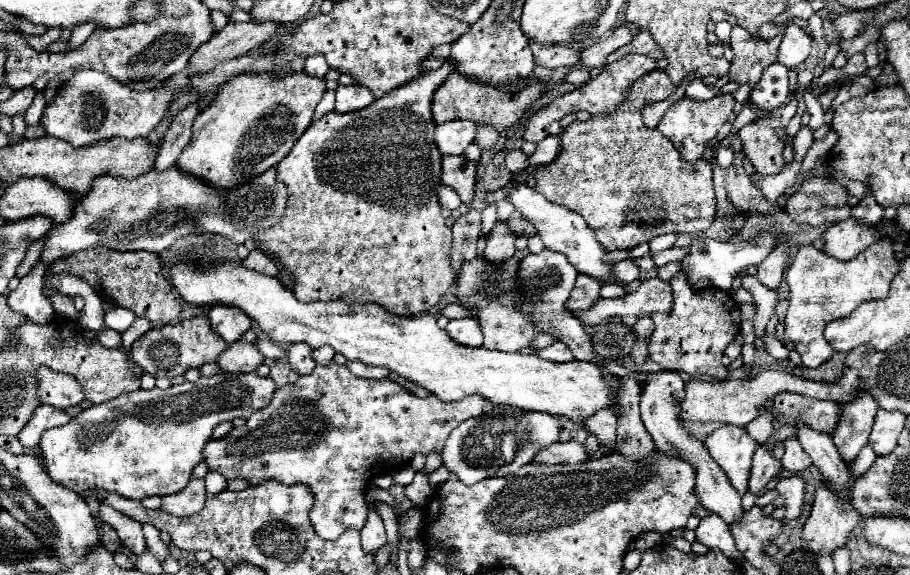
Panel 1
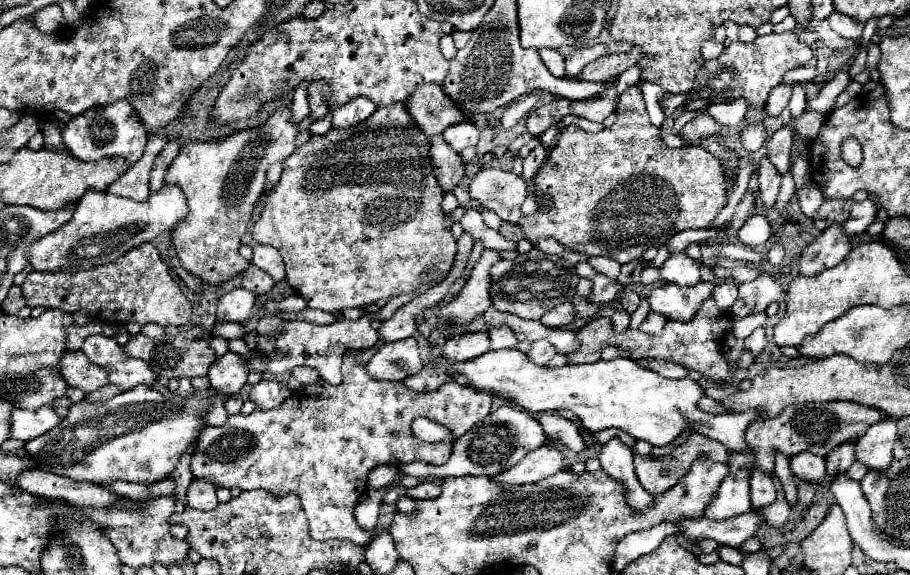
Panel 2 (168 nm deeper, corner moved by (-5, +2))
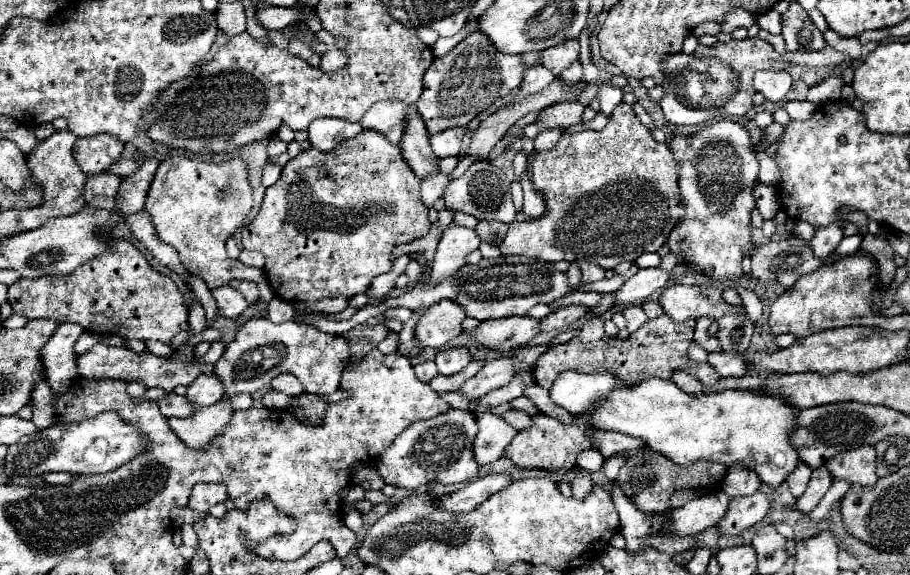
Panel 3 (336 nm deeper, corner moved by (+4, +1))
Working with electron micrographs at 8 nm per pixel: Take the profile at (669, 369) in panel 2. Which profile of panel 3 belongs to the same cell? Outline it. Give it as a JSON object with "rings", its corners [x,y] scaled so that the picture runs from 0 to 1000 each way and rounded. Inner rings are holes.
{"rings":[[[743,642],[738,649],[738,663],[754,683],[771,683],[774,680],[771,666],[763,652],[758,652],[756,645],[749,645],[749,642]]]}

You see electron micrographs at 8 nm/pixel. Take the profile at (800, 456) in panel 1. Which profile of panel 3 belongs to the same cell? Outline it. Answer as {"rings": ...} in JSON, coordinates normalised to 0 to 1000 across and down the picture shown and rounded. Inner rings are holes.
{"rings":[[[877,805],[877,812],[866,826],[864,840],[868,843],[868,854],[873,864],[879,864],[890,837],[890,826],[892,826],[892,816],[886,809],[886,805]]]}

